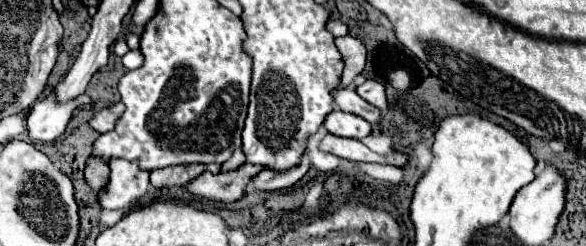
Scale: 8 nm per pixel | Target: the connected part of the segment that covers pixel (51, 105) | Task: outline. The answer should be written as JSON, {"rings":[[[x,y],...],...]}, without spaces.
{"rings":[[[53,94],[37,100],[27,116],[27,136],[29,140],[39,140],[39,142],[53,142],[65,132],[65,126],[71,118],[71,112],[81,106],[81,104],[91,104],[89,96],[79,96],[73,102],[57,104],[53,100]]]}

